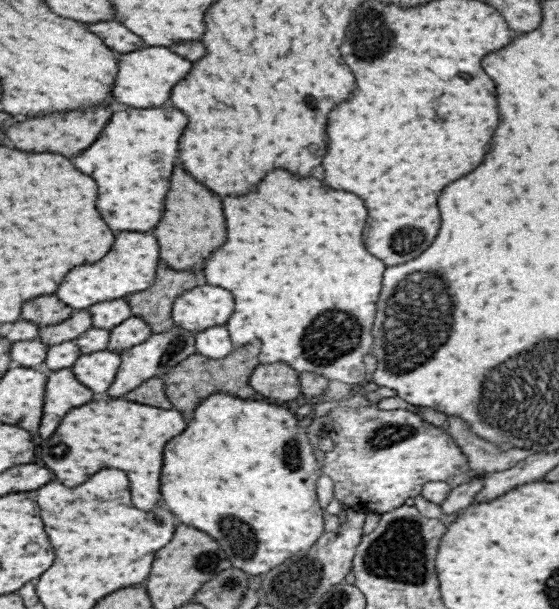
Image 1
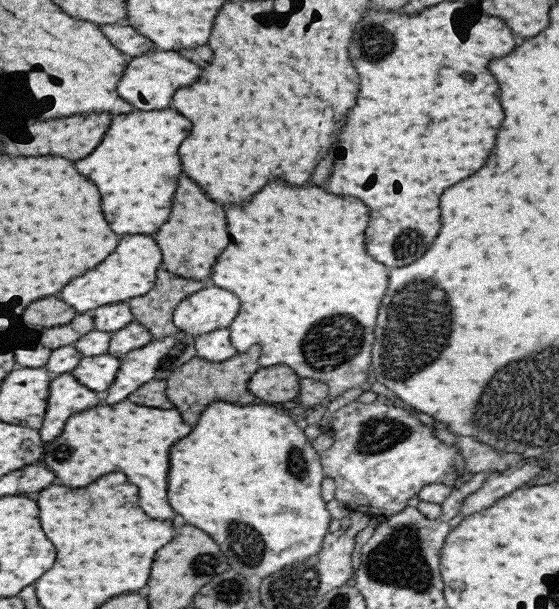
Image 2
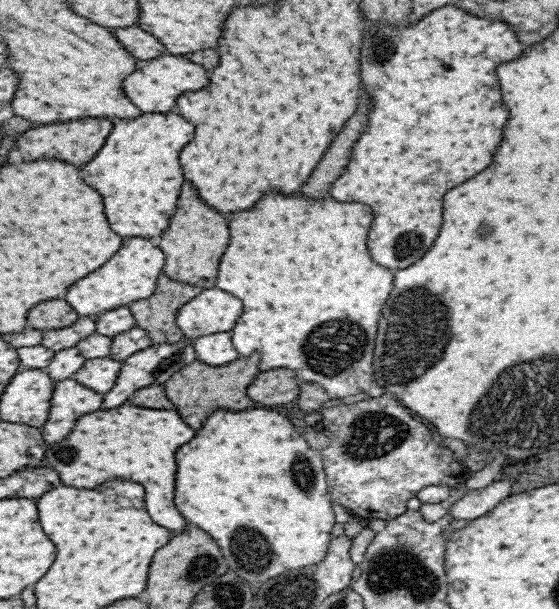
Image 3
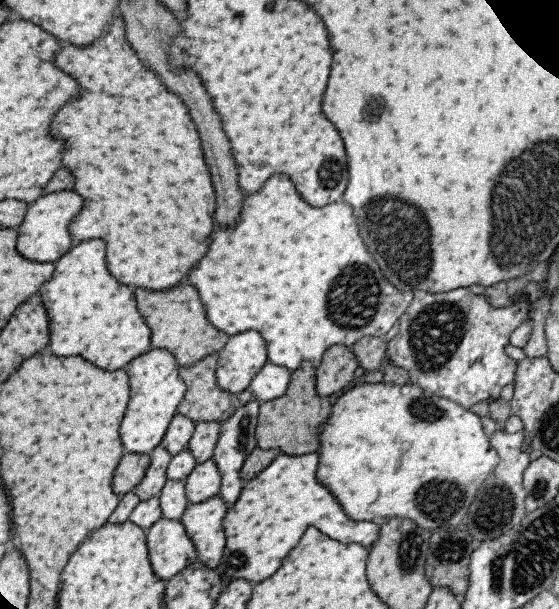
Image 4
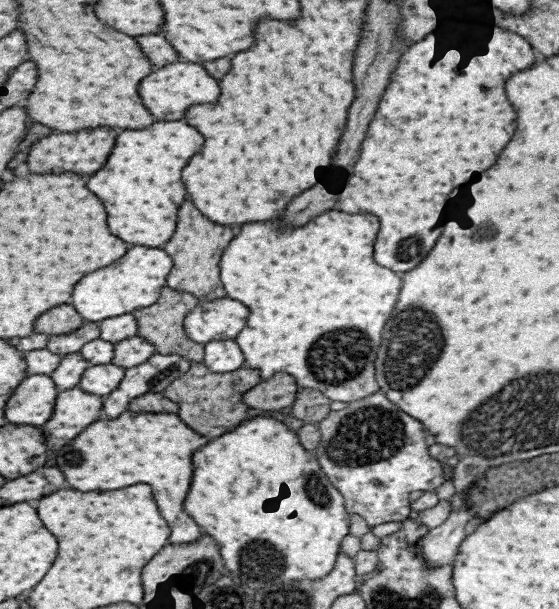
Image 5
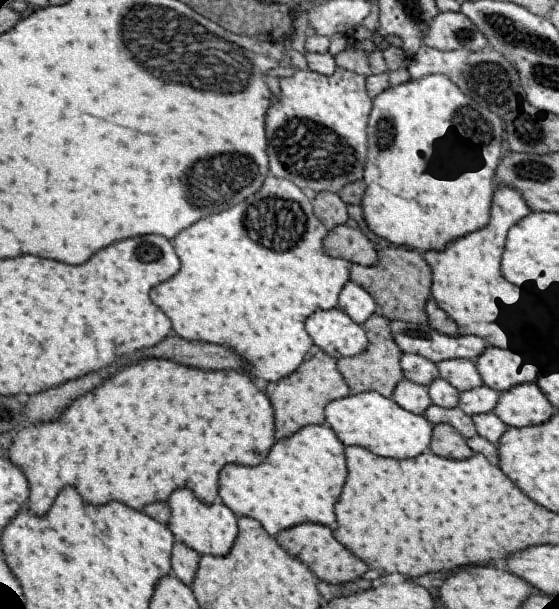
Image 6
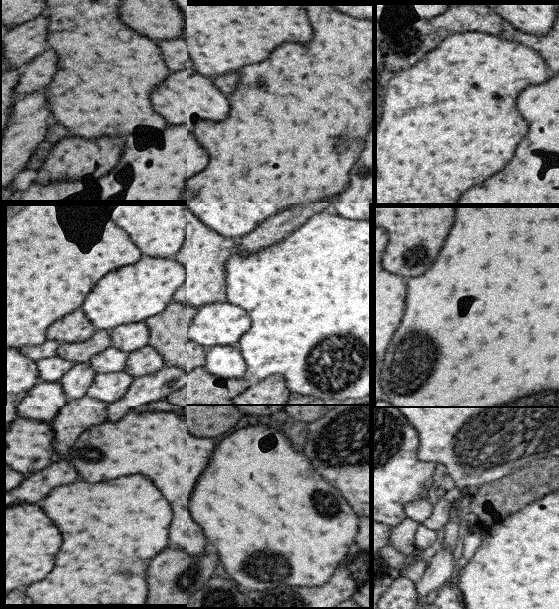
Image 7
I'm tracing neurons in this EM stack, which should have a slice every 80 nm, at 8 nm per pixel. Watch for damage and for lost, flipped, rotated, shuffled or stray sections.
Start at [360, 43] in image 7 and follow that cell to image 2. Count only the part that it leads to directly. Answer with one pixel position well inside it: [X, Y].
[270, 102]

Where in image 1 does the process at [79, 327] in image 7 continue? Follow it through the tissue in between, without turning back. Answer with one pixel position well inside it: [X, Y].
[46, 310]

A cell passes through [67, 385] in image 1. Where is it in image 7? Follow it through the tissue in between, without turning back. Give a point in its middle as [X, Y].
[81, 409]

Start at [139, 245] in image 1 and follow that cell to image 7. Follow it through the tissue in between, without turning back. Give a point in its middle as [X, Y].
[129, 295]

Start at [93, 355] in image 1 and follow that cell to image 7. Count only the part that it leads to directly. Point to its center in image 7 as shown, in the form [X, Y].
[109, 387]

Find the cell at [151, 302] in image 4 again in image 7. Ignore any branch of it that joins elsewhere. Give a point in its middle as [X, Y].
[198, 253]

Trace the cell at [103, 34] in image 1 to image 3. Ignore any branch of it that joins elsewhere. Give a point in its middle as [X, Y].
[139, 44]

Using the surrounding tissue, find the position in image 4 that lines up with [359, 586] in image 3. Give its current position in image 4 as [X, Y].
[534, 448]

